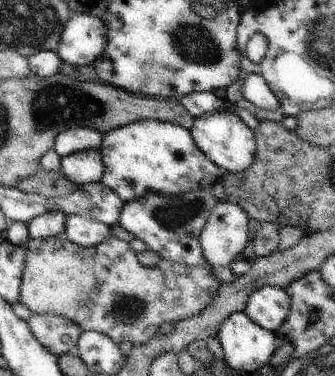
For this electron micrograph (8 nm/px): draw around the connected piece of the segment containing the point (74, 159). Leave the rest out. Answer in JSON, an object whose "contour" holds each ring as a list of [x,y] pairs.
{"contour":[[[98,150],[76,152],[60,160],[62,173],[77,186],[102,182],[104,162]]]}

